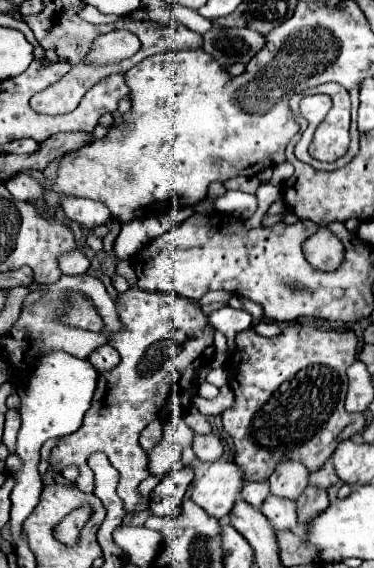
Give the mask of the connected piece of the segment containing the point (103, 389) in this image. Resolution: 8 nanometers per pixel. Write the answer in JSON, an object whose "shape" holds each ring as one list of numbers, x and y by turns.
{"shape":[[139,288,121,294,121,322,123,330,111,340,111,346,115,346,121,354,121,364,115,370,99,374,93,404,85,414,83,426,53,448,49,464,55,464,59,472,67,464,77,464,81,474,75,484,81,492,91,494,95,482,93,470,87,466,87,458,93,452,103,452,121,474,117,494,123,500,125,512,141,512,149,508,149,500,139,494,139,484,149,476,149,462,137,442,137,434,153,418,157,418,159,410,171,396,173,384,183,374,187,378,195,368,213,360,215,330,209,326,199,302,179,294,143,292]]}

